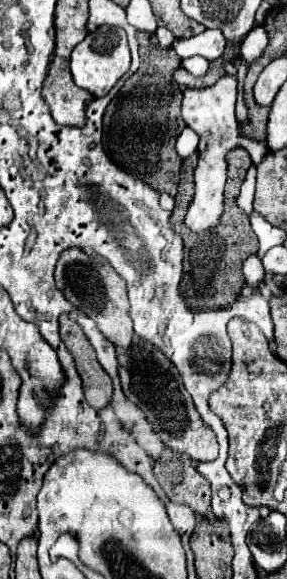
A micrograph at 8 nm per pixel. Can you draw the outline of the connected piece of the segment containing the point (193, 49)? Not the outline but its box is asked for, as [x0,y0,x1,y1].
[173,29,225,61]

